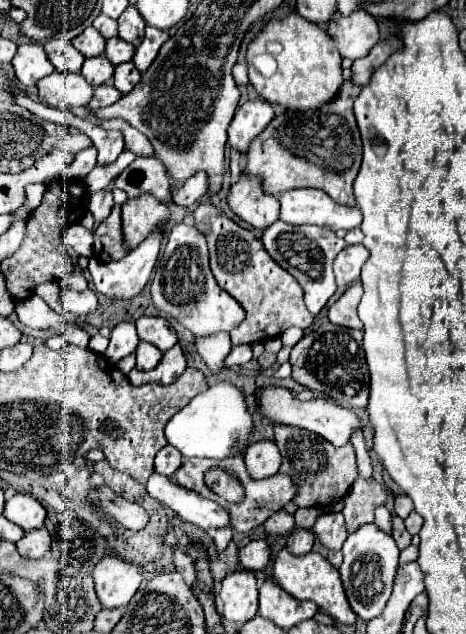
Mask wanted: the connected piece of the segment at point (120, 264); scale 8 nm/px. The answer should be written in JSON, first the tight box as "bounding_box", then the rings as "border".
{"bounding_box":[88,220,168,300],"border":[[[168,220],[166,222],[160,222],[156,226],[156,230],[152,230],[142,244],[138,244],[134,250],[128,252],[126,258],[122,258],[118,262],[100,264],[100,262],[96,262],[96,258],[90,258],[88,270],[90,270],[92,282],[98,288],[98,292],[104,294],[104,296],[108,296],[108,298],[114,298],[114,300],[130,300],[136,294],[140,294],[140,290],[146,286],[146,282],[148,282],[150,274],[152,274],[152,268],[154,268],[154,264],[158,260],[160,246],[164,244],[166,234],[168,234]]]}

